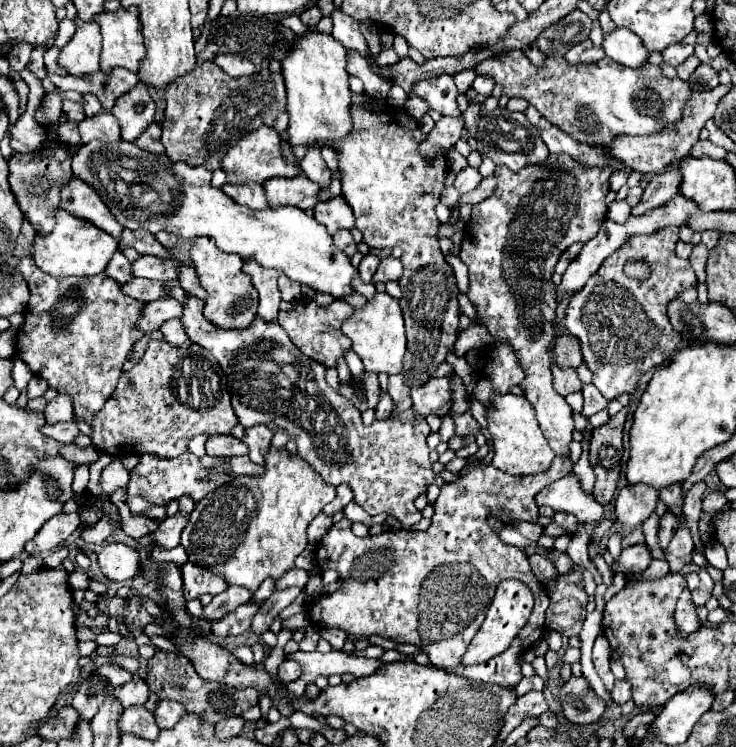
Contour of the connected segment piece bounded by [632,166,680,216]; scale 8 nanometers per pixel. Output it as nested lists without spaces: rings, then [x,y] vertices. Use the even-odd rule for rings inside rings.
[[[670,168],[662,174],[654,174],[644,190],[644,196],[642,196],[642,202],[638,206],[632,208],[632,214],[634,216],[642,216],[646,214],[648,210],[656,208],[656,206],[662,206],[664,202],[672,200],[674,196],[680,194],[680,168]]]

